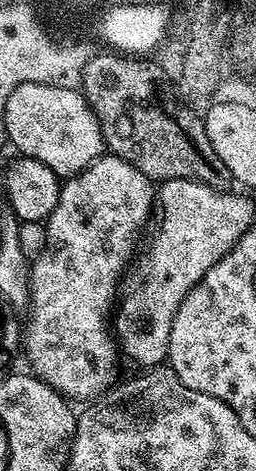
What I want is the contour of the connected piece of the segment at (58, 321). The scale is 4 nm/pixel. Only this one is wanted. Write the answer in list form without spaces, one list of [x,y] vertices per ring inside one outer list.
[[[109,152],[103,153],[102,157],[96,159],[94,163],[92,163],[91,166],[88,168],[84,168],[84,172],[80,172],[75,176],[75,178],[68,178],[65,179],[61,183],[60,189],[58,191],[58,203],[56,204],[56,208],[53,210],[52,213],[50,213],[50,217],[46,219],[44,225],[46,227],[46,247],[44,247],[43,250],[38,253],[38,257],[33,259],[30,264],[30,304],[28,307],[28,315],[30,314],[30,323],[27,324],[27,326],[24,326],[24,350],[26,346],[26,358],[28,361],[30,361],[29,369],[32,371],[34,377],[40,379],[42,382],[47,382],[48,385],[54,390],[59,390],[62,395],[64,395],[67,400],[75,400],[74,398],[90,398],[86,400],[94,400],[97,399],[99,396],[97,394],[102,394],[105,392],[106,389],[109,388],[110,385],[114,382],[114,377],[118,374],[118,358],[120,359],[120,346],[119,343],[116,341],[115,335],[113,333],[110,334],[108,331],[106,331],[106,321],[111,321],[112,318],[112,308],[110,312],[110,305],[115,305],[116,299],[119,297],[120,290],[118,292],[118,281],[122,278],[122,269],[126,266],[126,261],[129,260],[130,257],[134,254],[134,249],[138,246],[138,237],[142,234],[142,229],[146,226],[146,221],[151,221],[152,218],[152,211],[155,209],[156,206],[156,190],[155,187],[152,185],[150,178],[148,176],[144,176],[144,172],[140,172],[136,168],[132,168],[132,164],[128,164],[124,160],[120,160],[116,157],[115,154],[111,154]]]

